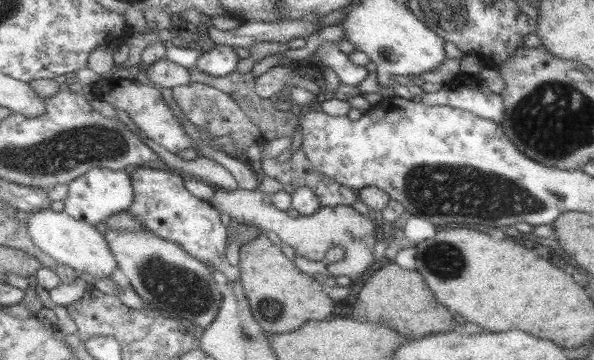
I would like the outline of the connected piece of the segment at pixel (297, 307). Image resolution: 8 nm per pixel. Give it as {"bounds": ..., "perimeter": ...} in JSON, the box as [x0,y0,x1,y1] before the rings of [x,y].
{"bounds":[237,233,337,333],"perimeter":[[[268,233],[248,242],[238,252],[237,262],[242,270],[242,282],[255,309],[254,314],[268,333],[293,333],[307,321],[325,321],[335,313],[337,301],[329,297],[327,286],[305,273],[290,250],[273,243]]]}

